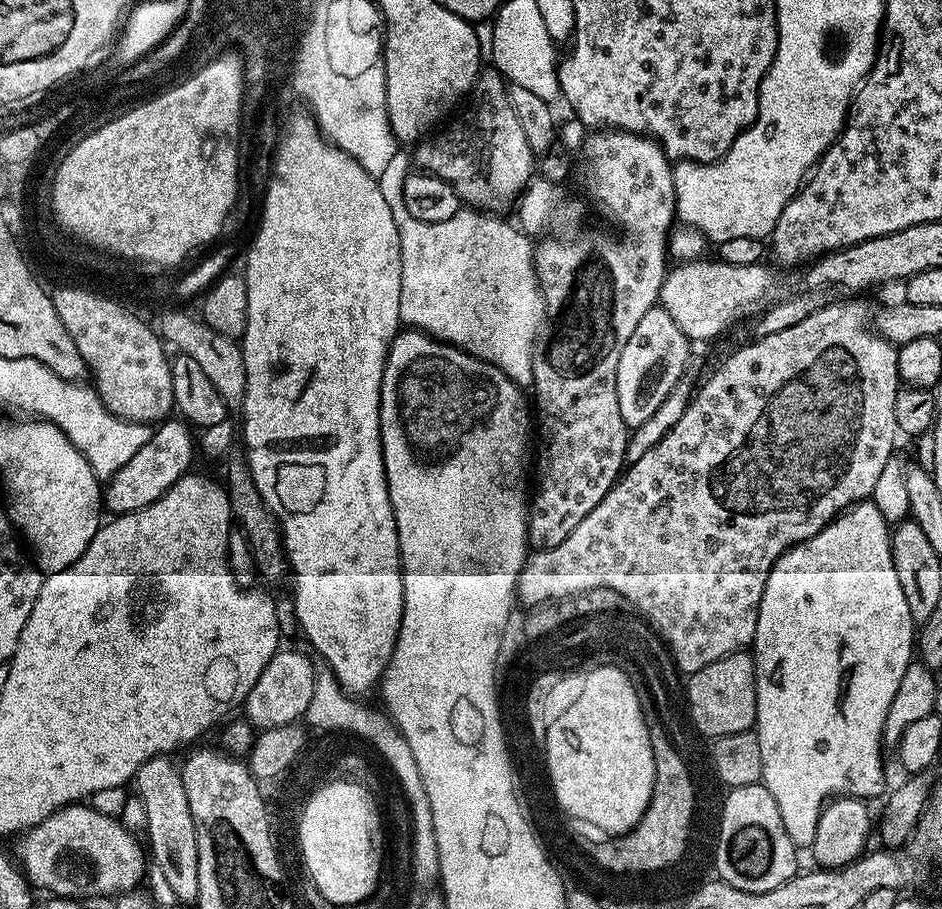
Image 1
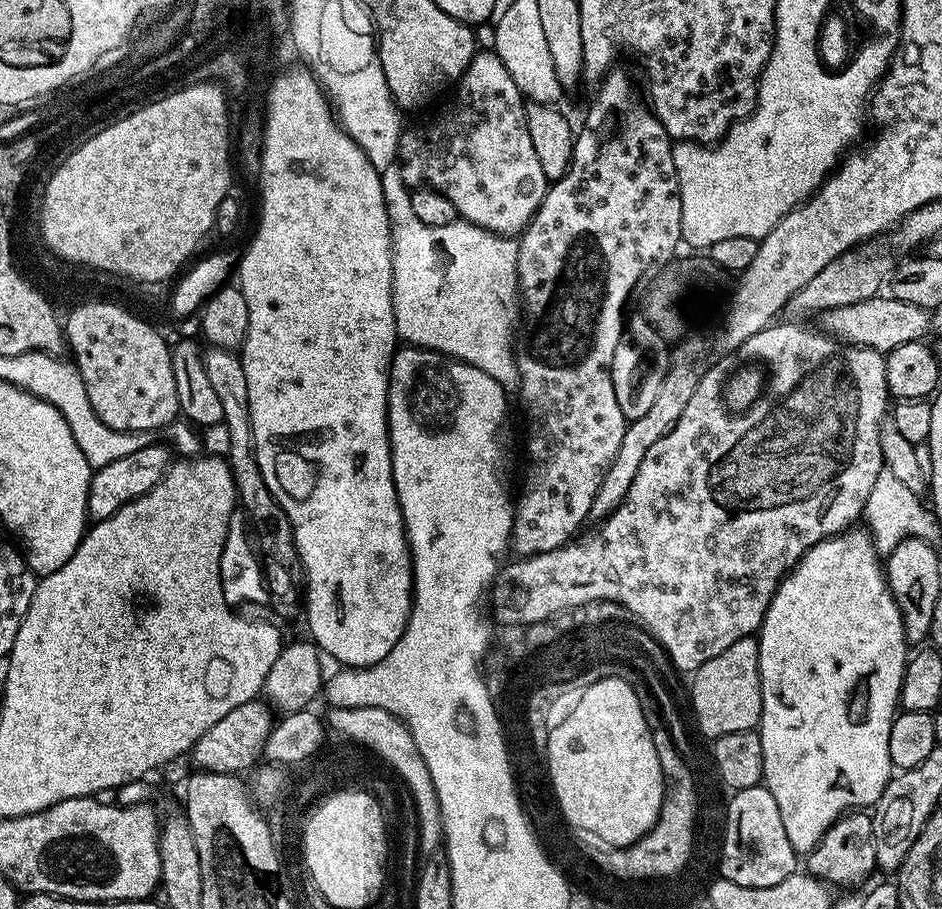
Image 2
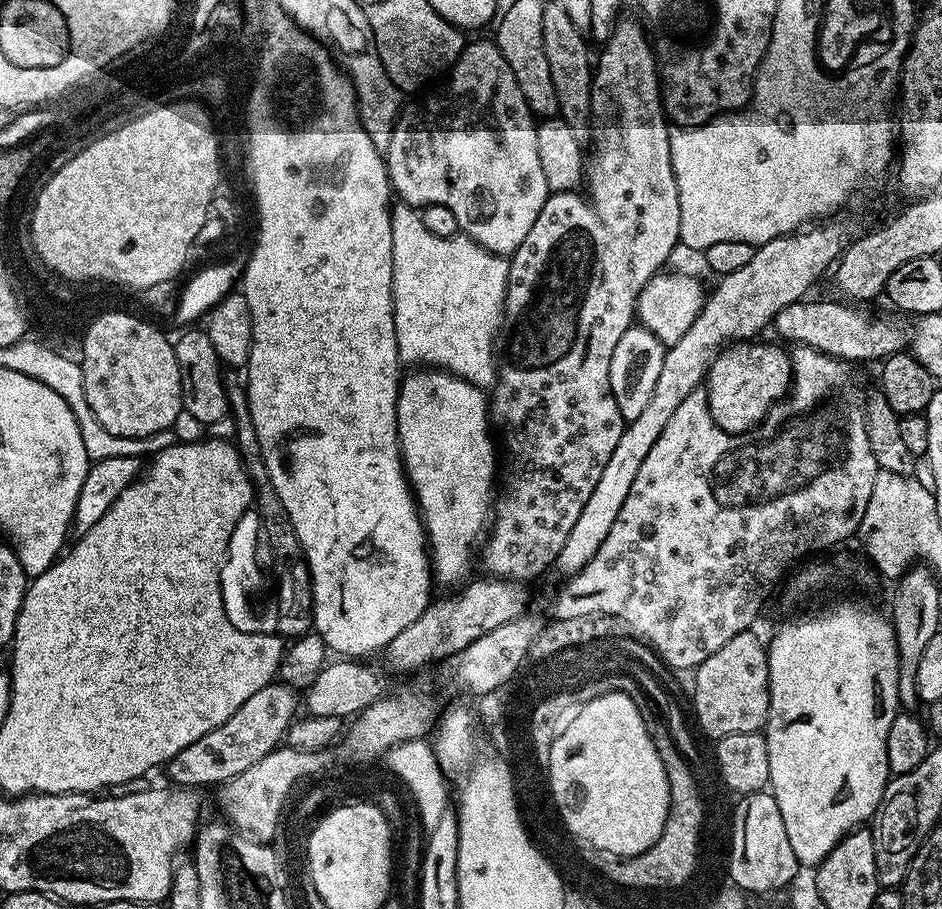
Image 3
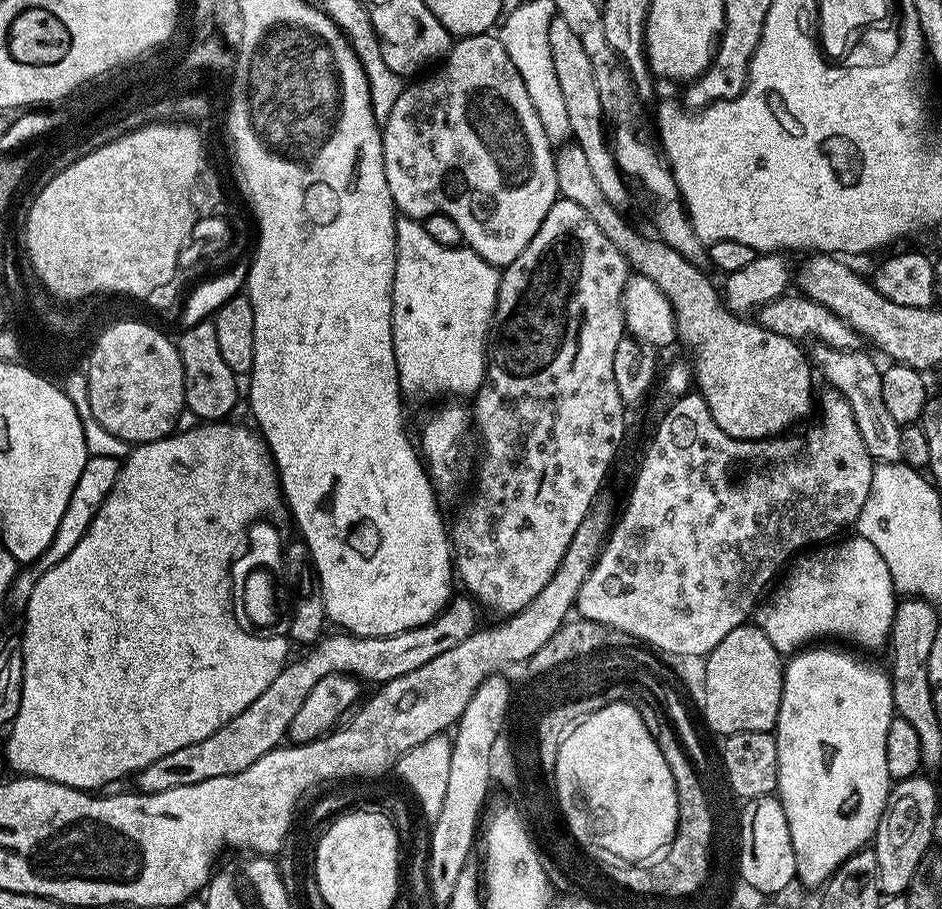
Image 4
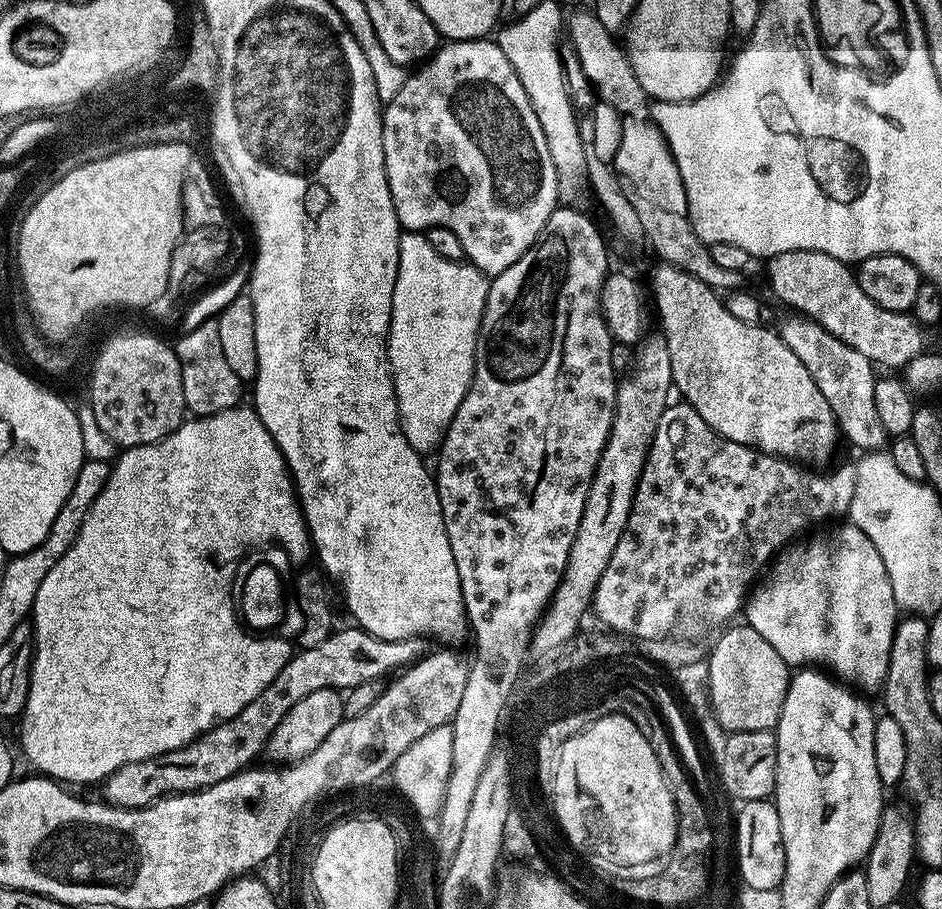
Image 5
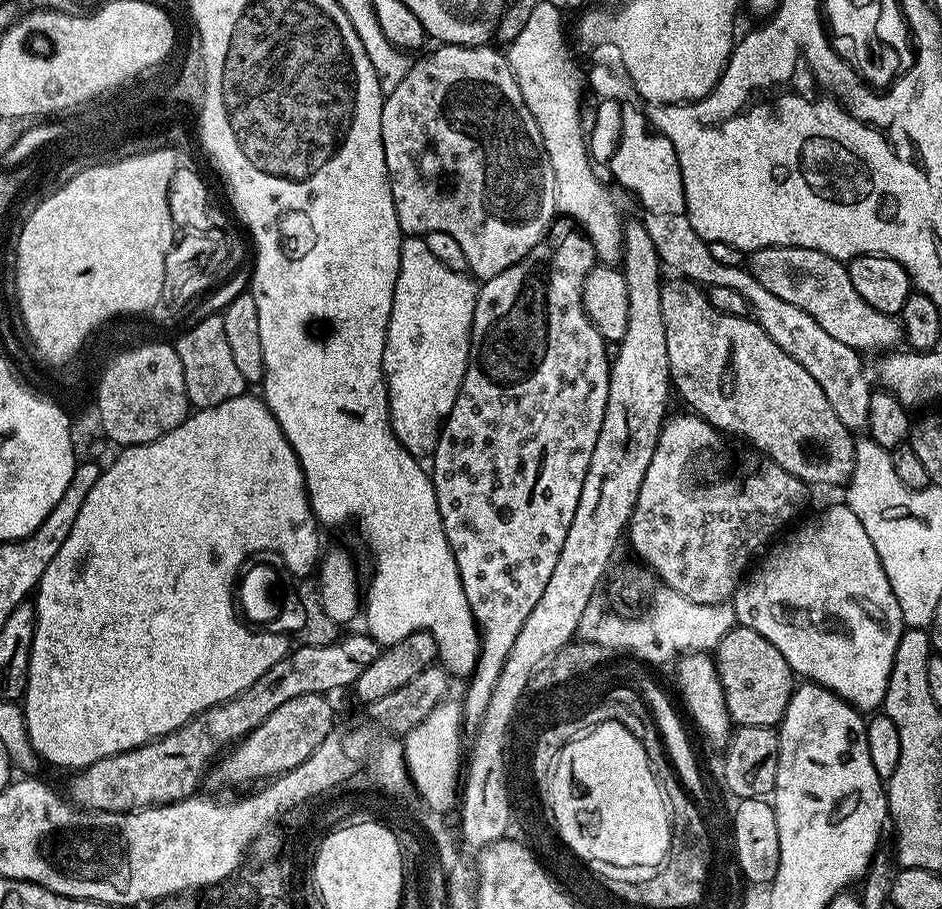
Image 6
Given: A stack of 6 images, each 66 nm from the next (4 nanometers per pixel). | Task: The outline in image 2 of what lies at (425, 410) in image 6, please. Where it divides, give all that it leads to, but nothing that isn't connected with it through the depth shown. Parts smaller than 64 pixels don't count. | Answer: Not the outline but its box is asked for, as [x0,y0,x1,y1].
[380,163,520,390]

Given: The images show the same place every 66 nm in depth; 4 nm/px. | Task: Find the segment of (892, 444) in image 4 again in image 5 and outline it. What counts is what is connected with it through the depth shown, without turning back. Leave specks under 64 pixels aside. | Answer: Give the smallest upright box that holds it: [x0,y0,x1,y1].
[779,314,886,450]

